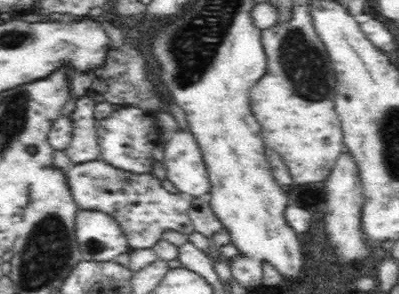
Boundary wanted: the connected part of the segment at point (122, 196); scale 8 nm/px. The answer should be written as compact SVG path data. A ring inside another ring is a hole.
M93 159L92 161L70 165L66 169L66 180L68 180L70 192L72 192L72 197L79 210L100 210L100 212L109 214L120 224L131 248L151 248L157 240L162 239L165 230L176 230L186 235L195 231L193 221L191 221L188 213L193 197L182 193L168 192L161 185L161 180L151 173L133 174L127 170L111 166L101 159Z

